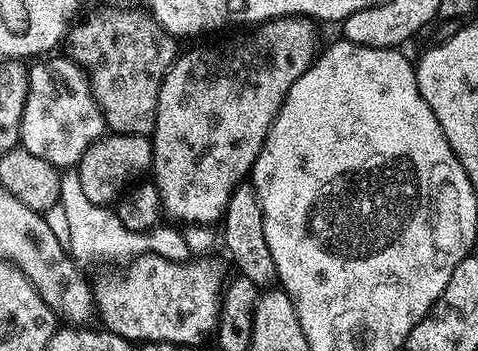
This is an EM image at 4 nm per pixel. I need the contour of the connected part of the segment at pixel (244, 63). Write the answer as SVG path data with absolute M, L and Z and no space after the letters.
M277 16L273 20L267 20L256 25L256 27L250 31L253 32L250 34L250 36L241 36L238 38L238 40L227 41L226 44L201 44L198 46L198 48L187 49L186 52L184 49L184 51L178 55L177 59L173 61L173 65L171 65L171 67L167 70L167 74L161 83L159 98L157 99L157 110L155 112L155 126L153 127L151 133L151 141L153 146L153 163L151 167L151 175L153 174L153 176L151 176L151 180L152 183L157 185L157 189L159 190L159 198L161 199L161 211L166 217L170 216L171 219L178 220L178 222L173 222L176 222L181 226L213 226L222 219L225 211L228 208L228 203L231 202L232 195L235 194L238 187L246 183L247 177L250 175L250 173L252 173L255 162L259 158L259 150L263 150L263 142L267 138L267 134L271 130L271 126L275 122L275 118L279 114L279 110L283 106L283 102L287 98L287 90L291 90L291 86L295 86L295 82L300 76L302 76L303 73L305 73L307 69L309 69L309 67L311 67L311 65L313 65L314 59L318 55L319 47L317 48L317 28L318 25L307 16Z

